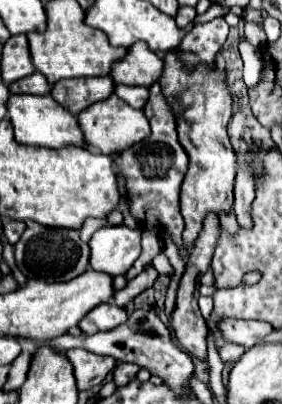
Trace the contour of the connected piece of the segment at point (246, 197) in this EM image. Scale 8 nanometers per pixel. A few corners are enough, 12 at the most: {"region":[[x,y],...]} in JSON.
{"region":[[237,169],[233,211],[239,227],[249,229],[253,205],[253,173]]}

